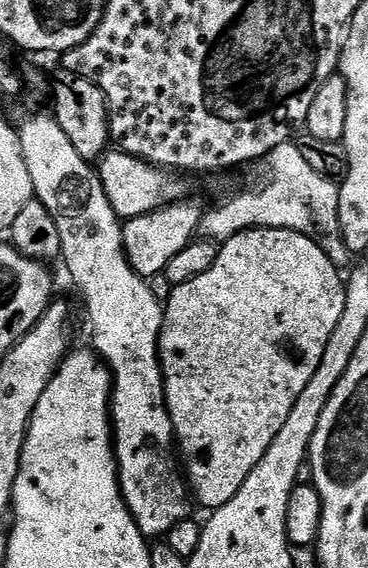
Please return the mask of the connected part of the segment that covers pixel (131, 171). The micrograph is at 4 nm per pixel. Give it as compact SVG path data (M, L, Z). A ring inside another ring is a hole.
M117 148L103 154L97 163L96 169L104 188L104 196L108 196L108 204L112 204L119 220L144 216L187 197L186 186L176 175L169 174L166 170L157 170L150 164L147 159L124 154Z

